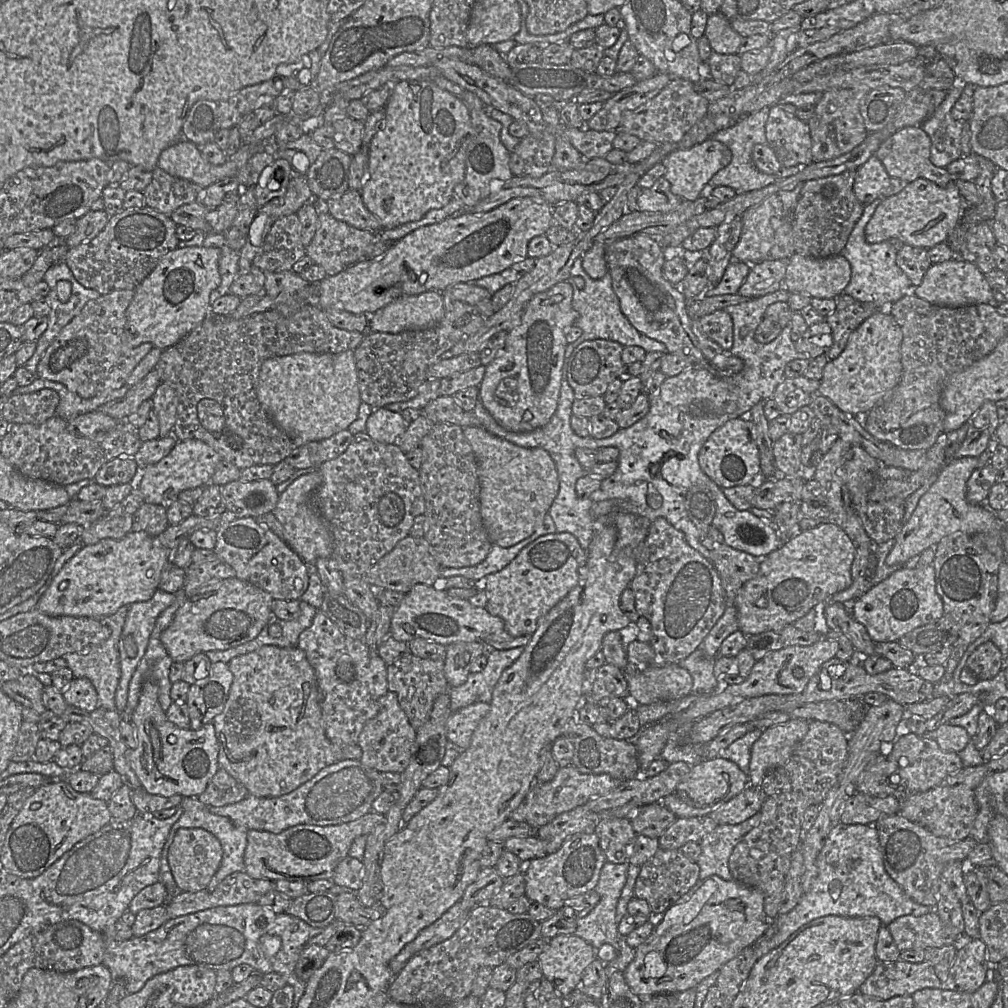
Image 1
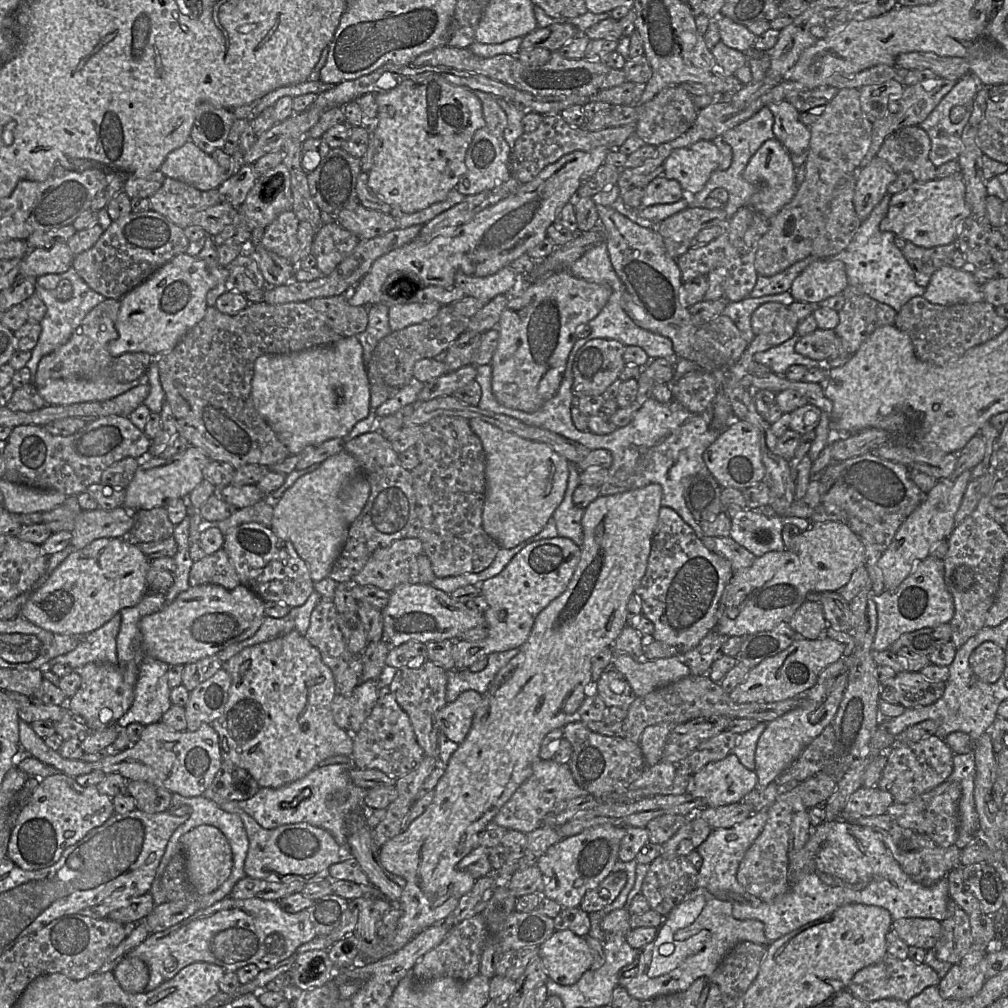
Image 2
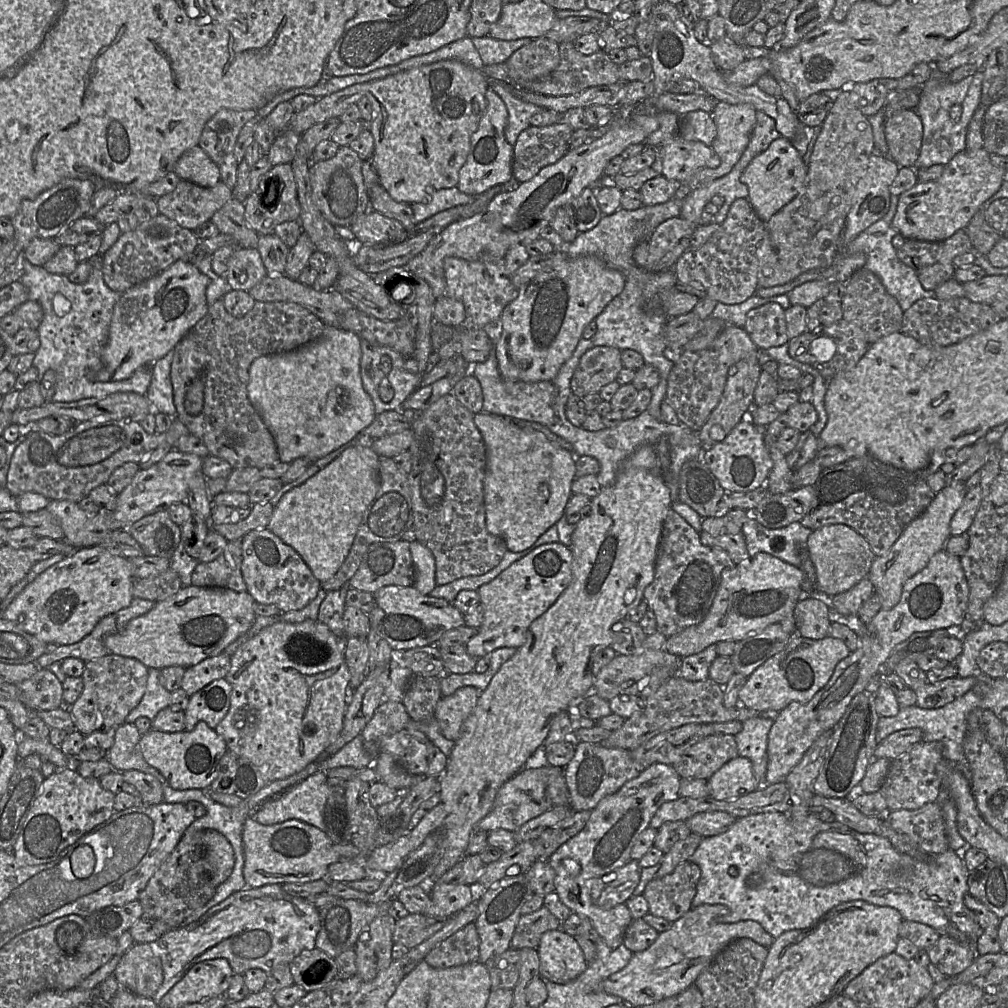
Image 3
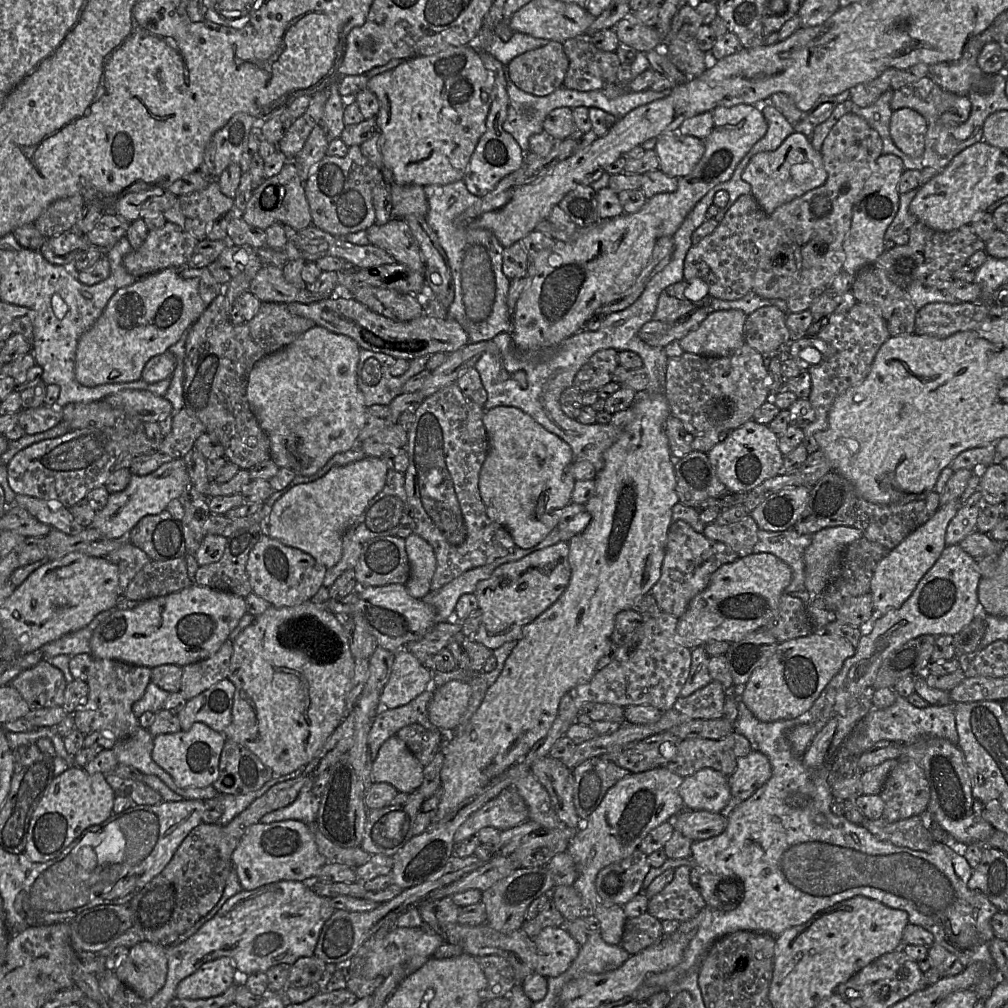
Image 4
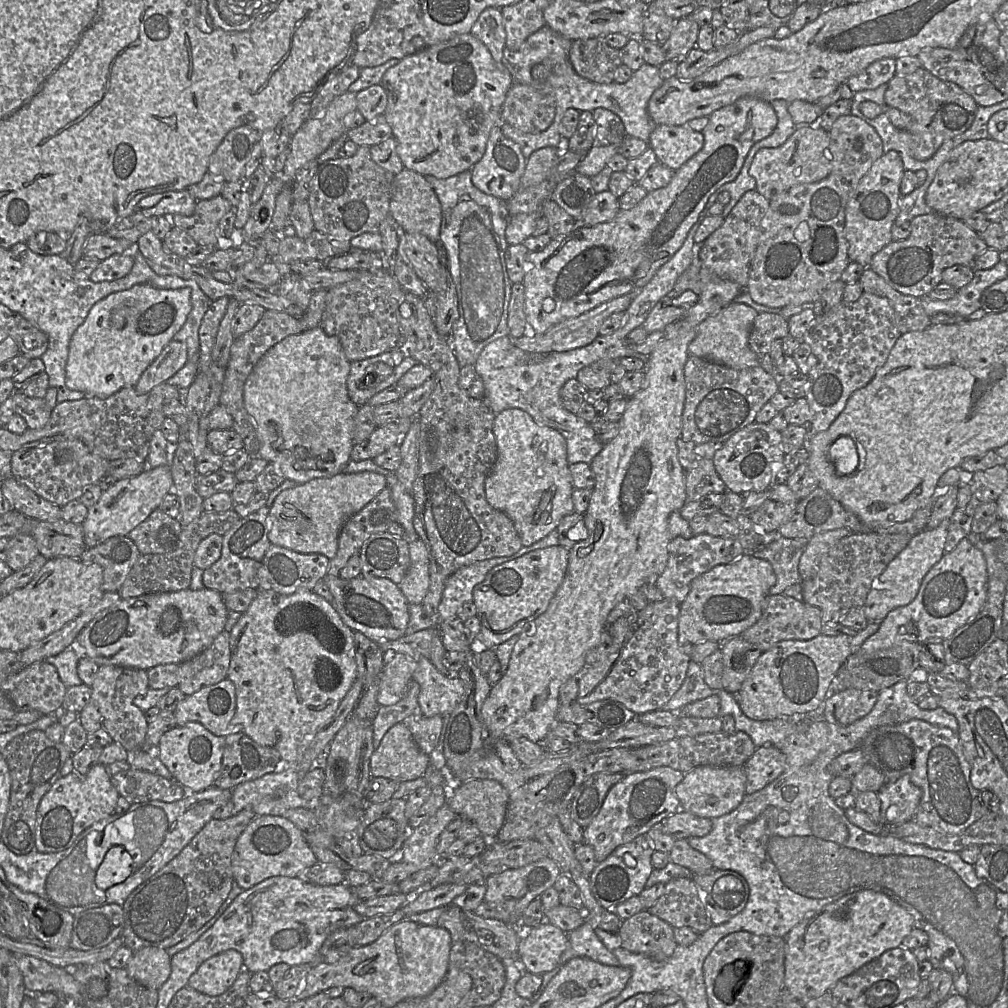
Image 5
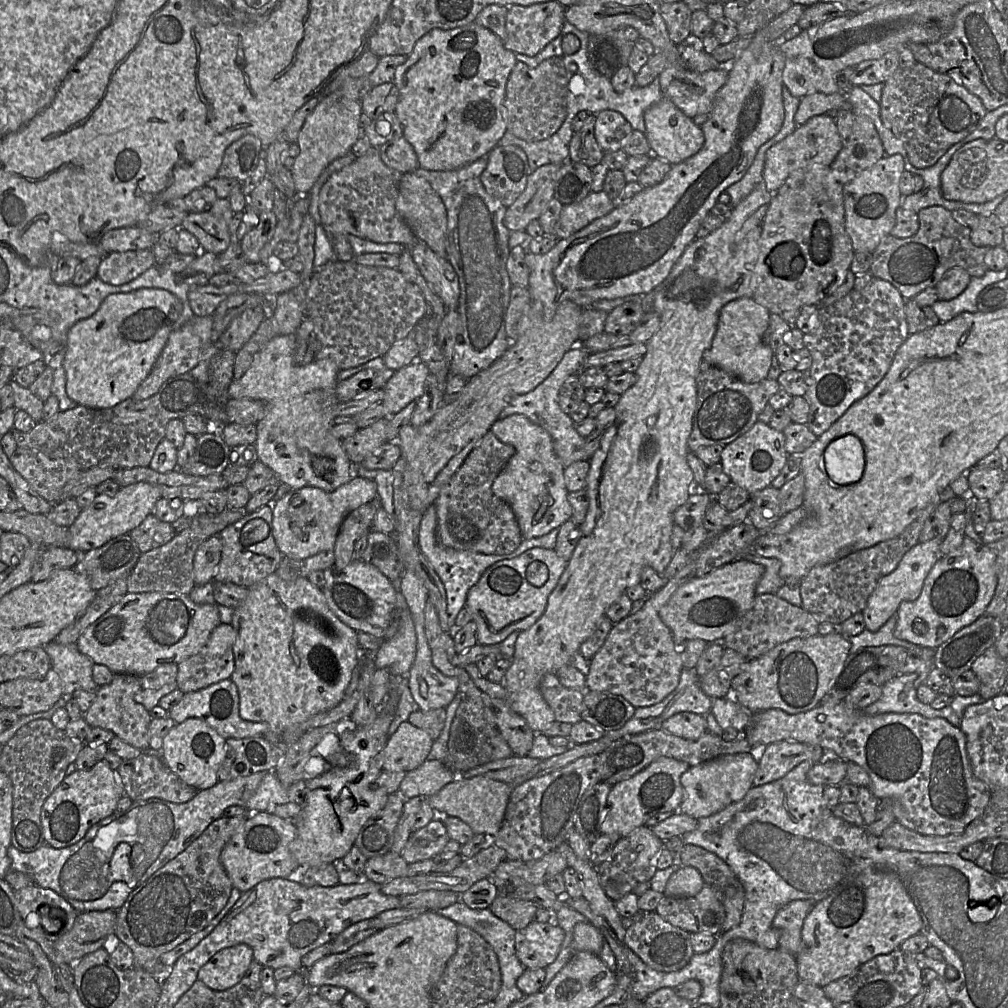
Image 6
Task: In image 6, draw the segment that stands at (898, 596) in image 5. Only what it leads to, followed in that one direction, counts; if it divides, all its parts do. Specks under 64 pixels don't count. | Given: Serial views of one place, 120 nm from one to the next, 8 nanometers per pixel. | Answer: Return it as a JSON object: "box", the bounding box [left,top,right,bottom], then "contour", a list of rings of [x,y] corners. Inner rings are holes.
{"box":[861,539,943,631],"contour":[[[933,539],[917,543],[905,553],[895,570],[879,581],[861,611],[866,630],[878,631],[893,614],[897,613],[902,601],[915,601],[920,596],[925,578],[937,560],[943,556],[940,555],[941,542],[941,539]]]}

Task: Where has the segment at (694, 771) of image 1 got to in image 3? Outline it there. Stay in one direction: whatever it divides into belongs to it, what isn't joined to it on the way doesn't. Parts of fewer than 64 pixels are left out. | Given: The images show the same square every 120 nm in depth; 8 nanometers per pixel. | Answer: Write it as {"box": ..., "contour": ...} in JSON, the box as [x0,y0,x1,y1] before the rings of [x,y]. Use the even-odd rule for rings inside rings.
{"box":[707,756,758,800],"contour":[[[741,756],[728,761],[707,781],[709,796],[715,800],[734,800],[758,789],[751,761]]]}

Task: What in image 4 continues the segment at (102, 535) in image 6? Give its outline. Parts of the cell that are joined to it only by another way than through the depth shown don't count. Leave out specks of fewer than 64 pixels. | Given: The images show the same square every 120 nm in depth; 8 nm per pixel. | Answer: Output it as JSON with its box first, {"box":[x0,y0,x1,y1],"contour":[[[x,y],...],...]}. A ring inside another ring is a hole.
{"box":[91,458,189,539],"contour":[[[183,458],[163,463],[148,475],[132,474],[128,486],[123,491],[109,495],[106,506],[96,512],[91,526],[110,539],[128,534],[144,516],[161,513],[173,499],[179,498],[187,477],[189,475]]]}

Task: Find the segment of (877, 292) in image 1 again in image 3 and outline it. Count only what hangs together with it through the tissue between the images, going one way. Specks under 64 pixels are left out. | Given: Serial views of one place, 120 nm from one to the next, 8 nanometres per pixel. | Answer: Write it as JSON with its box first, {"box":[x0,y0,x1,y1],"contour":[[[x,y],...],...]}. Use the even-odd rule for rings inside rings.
{"box":[840,194,935,311],"contour":[[[891,194],[890,206],[887,213],[861,232],[851,242],[844,246],[840,246],[840,253],[863,253],[866,256],[864,268],[872,271],[880,278],[887,292],[898,301],[901,309],[906,311],[916,301],[924,298],[935,298],[935,294],[933,290],[926,290],[923,288],[915,270],[899,260],[897,249],[892,244],[893,237],[898,234],[898,230],[892,226],[892,220],[897,211],[898,199],[899,196]]]}

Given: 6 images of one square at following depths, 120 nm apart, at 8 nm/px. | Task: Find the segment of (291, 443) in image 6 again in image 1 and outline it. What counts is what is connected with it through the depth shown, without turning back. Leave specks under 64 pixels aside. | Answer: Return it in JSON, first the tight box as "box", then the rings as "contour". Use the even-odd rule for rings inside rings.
{"box":[256,350,362,448],"contour":[[[354,350],[338,354],[302,352],[266,359],[260,367],[256,393],[264,411],[291,439],[295,448],[309,442],[321,442],[342,430],[346,430],[358,417],[362,400]]]}

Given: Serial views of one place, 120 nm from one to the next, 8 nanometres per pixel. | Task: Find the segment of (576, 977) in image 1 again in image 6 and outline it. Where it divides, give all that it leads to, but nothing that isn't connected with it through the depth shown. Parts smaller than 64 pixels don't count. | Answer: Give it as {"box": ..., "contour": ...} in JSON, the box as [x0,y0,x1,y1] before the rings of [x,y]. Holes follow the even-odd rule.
{"box":[516,921,564,969],"contour":[[[532,921],[518,932],[516,955],[526,969],[545,969],[557,958],[564,930],[554,921]]]}

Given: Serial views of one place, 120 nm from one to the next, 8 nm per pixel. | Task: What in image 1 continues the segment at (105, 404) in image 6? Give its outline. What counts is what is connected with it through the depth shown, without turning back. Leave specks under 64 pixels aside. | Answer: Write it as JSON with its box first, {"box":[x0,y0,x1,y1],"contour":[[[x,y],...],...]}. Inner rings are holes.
{"box":[125,246,221,351],"contour":[[[192,246],[176,248],[167,253],[154,270],[136,287],[126,310],[125,336],[130,347],[151,343],[162,351],[177,344],[194,330],[210,312],[209,297],[221,283],[218,263],[221,250],[217,247]]]}

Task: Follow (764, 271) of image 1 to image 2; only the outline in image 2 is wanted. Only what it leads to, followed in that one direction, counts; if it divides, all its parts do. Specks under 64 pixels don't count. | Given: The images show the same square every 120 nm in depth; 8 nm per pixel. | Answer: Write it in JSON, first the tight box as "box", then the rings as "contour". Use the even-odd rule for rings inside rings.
{"box":[749,255,816,297],"contour":[[[810,255],[773,276],[758,275],[756,284],[749,296],[762,297],[789,291],[795,278],[816,260]]]}

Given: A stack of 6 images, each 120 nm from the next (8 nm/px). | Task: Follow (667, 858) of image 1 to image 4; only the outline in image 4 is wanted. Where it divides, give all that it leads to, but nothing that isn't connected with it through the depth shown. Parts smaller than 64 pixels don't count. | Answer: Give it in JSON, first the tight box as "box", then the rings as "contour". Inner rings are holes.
{"box":[647,865,707,922],"contour":[[[688,865],[675,868],[673,879],[656,895],[649,898],[647,912],[655,918],[663,920],[678,920],[685,922],[696,917],[707,906],[704,898],[690,882],[690,870]]]}

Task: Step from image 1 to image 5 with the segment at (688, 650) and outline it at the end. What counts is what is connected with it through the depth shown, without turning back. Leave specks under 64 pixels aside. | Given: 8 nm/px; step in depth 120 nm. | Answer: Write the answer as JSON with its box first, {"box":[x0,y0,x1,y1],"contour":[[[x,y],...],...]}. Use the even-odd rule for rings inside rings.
{"box":[656,532,744,604],"contour":[[[706,532],[690,539],[676,537],[669,544],[669,559],[665,571],[656,582],[666,599],[673,599],[682,604],[687,598],[691,583],[697,577],[710,571],[714,567],[728,564],[744,554],[741,544],[734,539],[714,537]]]}

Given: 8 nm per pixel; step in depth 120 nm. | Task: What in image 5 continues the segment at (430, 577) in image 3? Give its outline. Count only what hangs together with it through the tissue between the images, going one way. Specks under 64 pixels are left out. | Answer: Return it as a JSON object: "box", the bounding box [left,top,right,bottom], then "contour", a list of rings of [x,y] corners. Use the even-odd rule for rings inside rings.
{"box":[399,539,430,604],"contour":[[[421,539],[409,543],[409,554],[410,567],[399,587],[409,604],[422,604],[430,586],[430,554]]]}

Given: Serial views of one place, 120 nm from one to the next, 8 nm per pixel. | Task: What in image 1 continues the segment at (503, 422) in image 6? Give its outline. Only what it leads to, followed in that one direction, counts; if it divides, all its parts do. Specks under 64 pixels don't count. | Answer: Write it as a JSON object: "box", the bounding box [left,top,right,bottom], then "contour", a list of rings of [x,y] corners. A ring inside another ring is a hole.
{"box":[463,426,560,548],"contour":[[[468,426],[463,434],[475,455],[480,486],[480,514],[490,542],[509,548],[529,538],[543,523],[558,495],[560,482],[556,464],[542,448],[523,448],[497,437],[483,427]]]}

